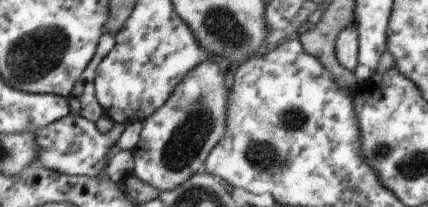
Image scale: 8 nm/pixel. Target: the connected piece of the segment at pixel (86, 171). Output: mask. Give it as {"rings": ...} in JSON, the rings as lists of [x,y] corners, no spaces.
{"rings":[[[73,112],[34,133],[39,146],[36,161],[43,167],[60,174],[94,178],[97,175],[106,176],[106,165],[111,157],[111,151],[117,150],[116,142],[123,133],[124,127],[125,125],[115,123],[112,129],[103,135],[95,126],[95,122]]]}

